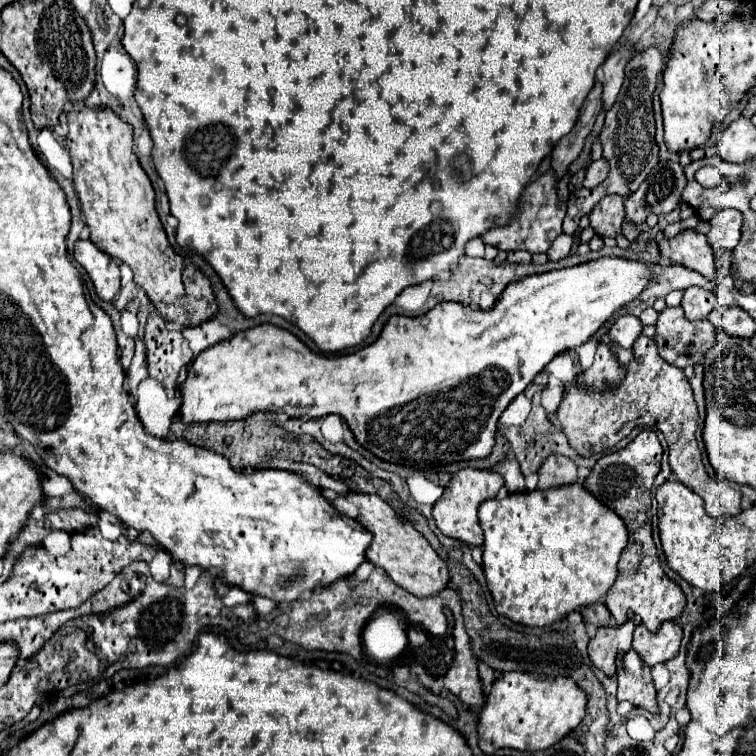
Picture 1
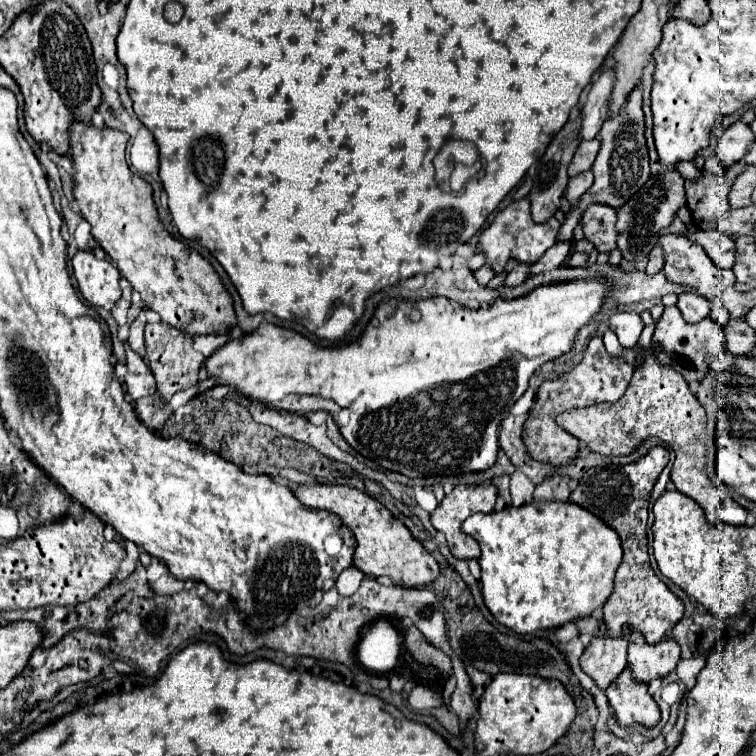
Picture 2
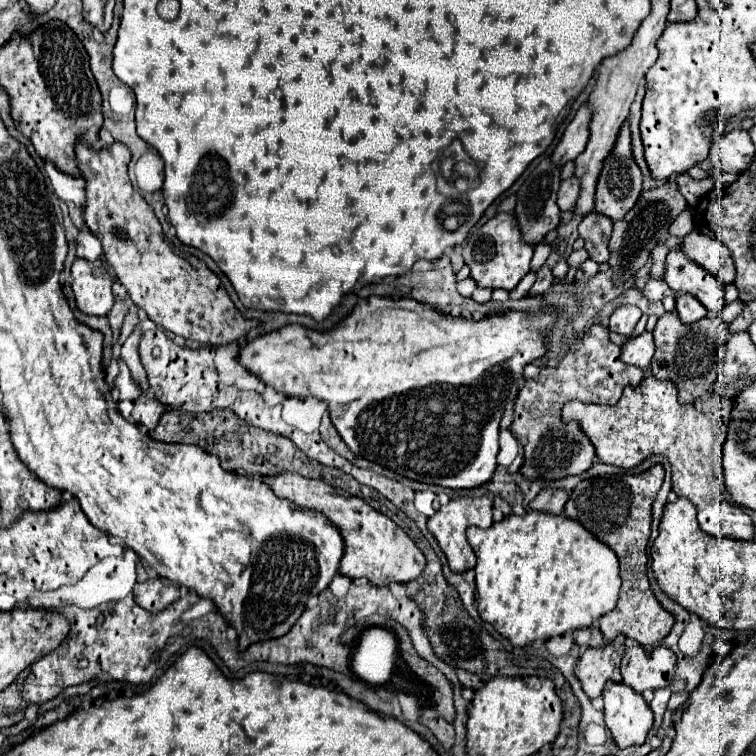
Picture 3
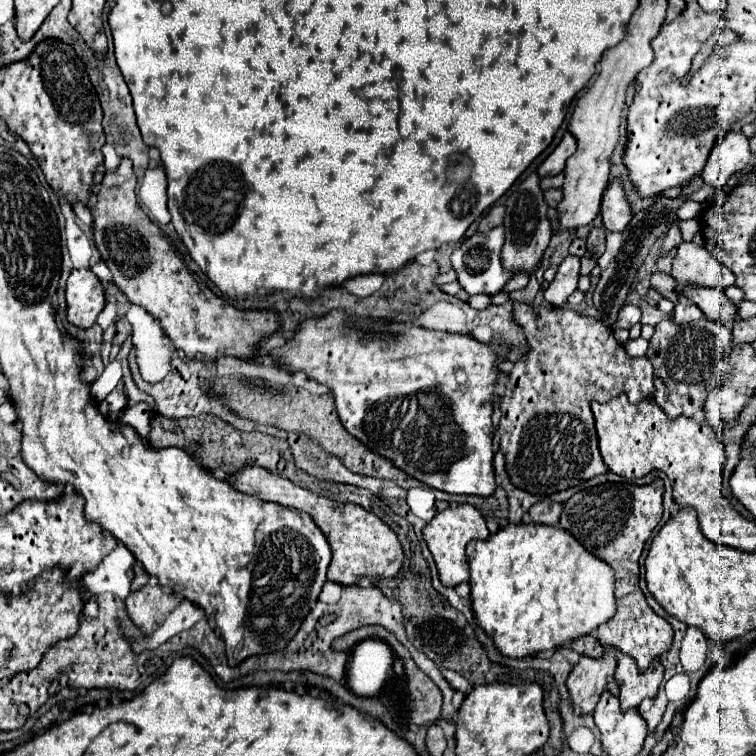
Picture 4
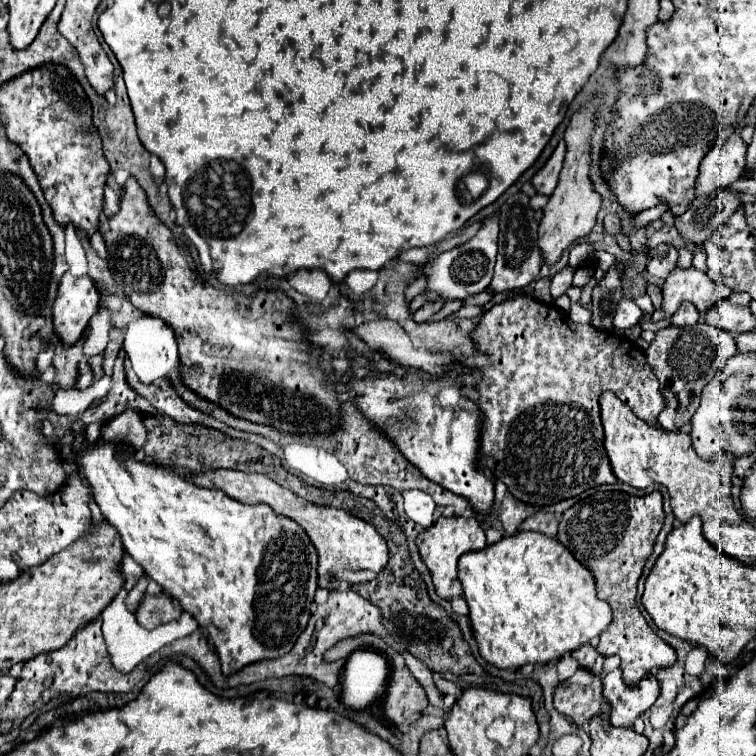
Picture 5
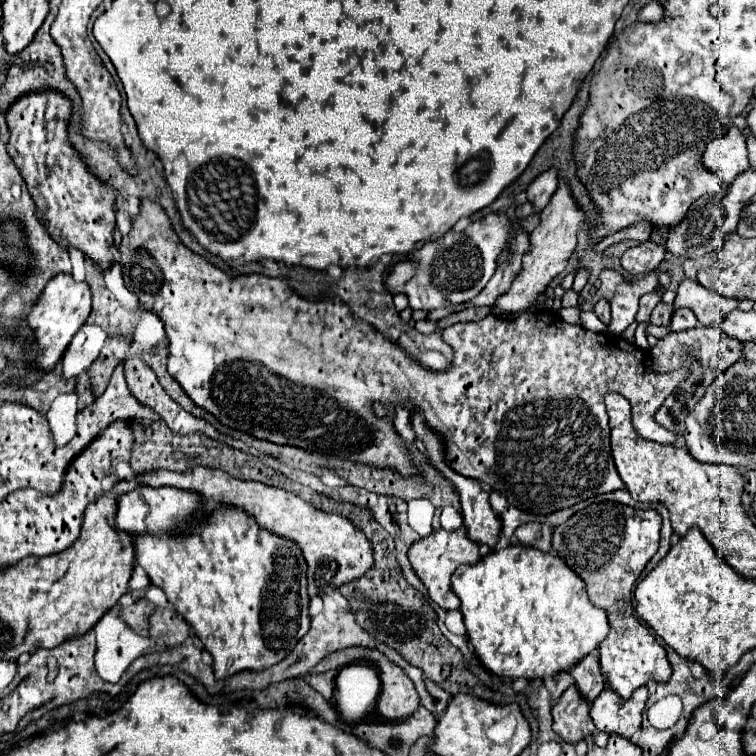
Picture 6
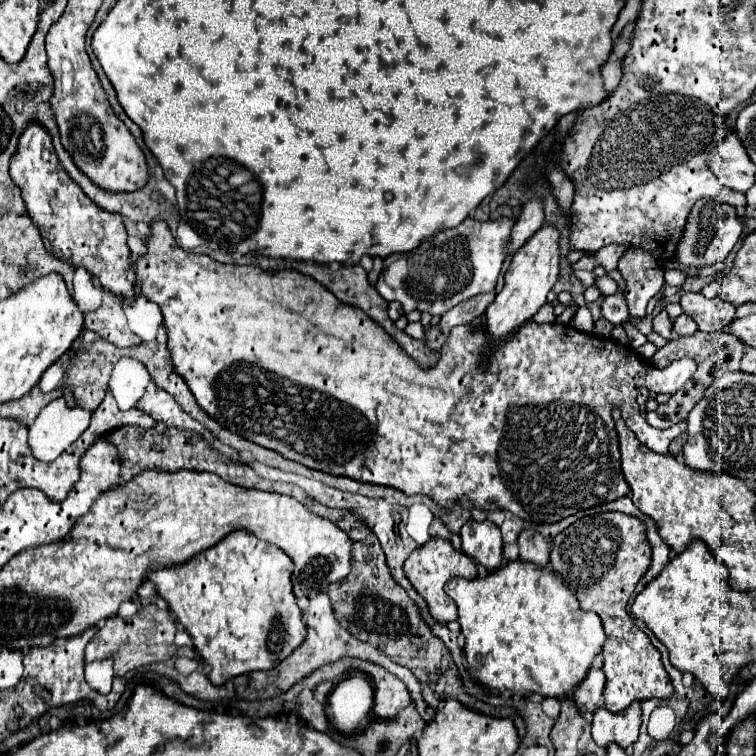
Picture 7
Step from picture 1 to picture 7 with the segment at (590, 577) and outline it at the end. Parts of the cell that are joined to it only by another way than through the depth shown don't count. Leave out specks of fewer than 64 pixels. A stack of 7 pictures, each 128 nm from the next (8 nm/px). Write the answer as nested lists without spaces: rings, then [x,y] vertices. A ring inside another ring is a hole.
[[[512,560],[482,578],[456,578],[456,582],[454,578],[448,580],[446,594],[458,606],[458,622],[466,638],[464,652],[468,660],[468,672],[472,680],[490,688],[520,692],[524,696],[530,692],[556,698],[570,696],[572,688],[586,676],[588,668],[592,666],[592,658],[602,650],[606,640],[600,616],[596,616],[596,612],[580,610],[574,590],[570,590],[560,574],[546,566]]]

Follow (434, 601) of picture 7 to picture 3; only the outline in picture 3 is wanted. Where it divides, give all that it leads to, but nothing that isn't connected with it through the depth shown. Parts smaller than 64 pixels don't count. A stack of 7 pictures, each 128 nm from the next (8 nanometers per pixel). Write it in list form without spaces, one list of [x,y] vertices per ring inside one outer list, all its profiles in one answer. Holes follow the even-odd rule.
[[[490,496],[452,498],[448,504],[440,506],[440,510],[434,516],[428,518],[428,530],[436,536],[440,548],[444,550],[444,554],[448,558],[448,564],[454,572],[466,572],[466,570],[476,566],[474,550],[466,540],[466,528],[472,526],[472,524],[482,526],[482,528],[488,528],[492,524],[492,498]]]

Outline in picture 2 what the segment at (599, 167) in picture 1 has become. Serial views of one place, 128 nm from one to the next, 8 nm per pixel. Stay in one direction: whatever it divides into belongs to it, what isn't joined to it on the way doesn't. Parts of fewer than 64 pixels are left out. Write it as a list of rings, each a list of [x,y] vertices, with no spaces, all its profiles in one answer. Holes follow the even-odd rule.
[[[590,170],[582,172],[582,174],[574,176],[574,178],[570,178],[568,188],[566,188],[566,198],[570,200],[570,204],[574,204],[576,198],[580,198],[592,184],[594,184],[594,176],[592,176]]]

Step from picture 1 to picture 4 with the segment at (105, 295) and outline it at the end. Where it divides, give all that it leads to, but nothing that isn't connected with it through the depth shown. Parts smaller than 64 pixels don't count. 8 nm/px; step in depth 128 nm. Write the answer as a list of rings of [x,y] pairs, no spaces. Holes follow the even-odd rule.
[[[90,268],[72,270],[66,284],[66,302],[68,302],[68,320],[74,326],[90,328],[96,324],[98,314],[106,306],[104,286],[100,278]]]

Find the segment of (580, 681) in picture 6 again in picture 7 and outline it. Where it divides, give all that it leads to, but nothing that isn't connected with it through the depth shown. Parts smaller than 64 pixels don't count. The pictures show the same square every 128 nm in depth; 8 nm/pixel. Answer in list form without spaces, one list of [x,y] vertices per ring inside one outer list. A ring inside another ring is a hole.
[[[590,668],[586,678],[574,688],[574,702],[586,718],[590,718],[590,714],[600,706],[604,682],[604,672],[600,668]]]

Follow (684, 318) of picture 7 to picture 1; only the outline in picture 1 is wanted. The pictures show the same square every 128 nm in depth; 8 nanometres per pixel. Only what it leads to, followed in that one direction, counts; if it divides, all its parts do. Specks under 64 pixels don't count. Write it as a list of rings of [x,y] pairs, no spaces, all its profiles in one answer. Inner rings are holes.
[[[690,286],[684,290],[682,308],[688,320],[702,320],[716,308],[716,294],[698,286]]]

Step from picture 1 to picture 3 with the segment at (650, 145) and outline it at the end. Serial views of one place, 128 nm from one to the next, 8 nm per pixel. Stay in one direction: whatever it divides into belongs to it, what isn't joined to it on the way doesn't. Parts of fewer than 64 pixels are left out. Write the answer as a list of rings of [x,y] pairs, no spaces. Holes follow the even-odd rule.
[[[624,122],[624,126],[618,132],[616,144],[614,144],[612,152],[606,156],[602,172],[598,176],[596,196],[594,196],[594,208],[596,208],[596,212],[610,216],[614,222],[622,220],[626,216],[626,212],[638,200],[640,192],[642,192],[642,170],[640,170],[640,166],[636,164],[636,160],[632,156],[632,134],[630,134],[628,122]],[[540,242],[538,246],[536,246],[536,250],[534,250],[534,258],[532,258],[532,270],[538,270],[544,262],[546,262],[546,258],[548,258],[548,254],[554,250],[554,242]]]

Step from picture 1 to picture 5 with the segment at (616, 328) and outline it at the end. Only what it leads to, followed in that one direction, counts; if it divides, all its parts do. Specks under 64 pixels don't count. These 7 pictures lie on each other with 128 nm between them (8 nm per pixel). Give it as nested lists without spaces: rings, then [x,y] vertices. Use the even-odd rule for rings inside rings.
[[[622,298],[614,316],[614,326],[624,328],[624,330],[632,328],[638,324],[640,316],[642,316],[642,310],[636,306],[636,302],[632,302],[630,298]]]

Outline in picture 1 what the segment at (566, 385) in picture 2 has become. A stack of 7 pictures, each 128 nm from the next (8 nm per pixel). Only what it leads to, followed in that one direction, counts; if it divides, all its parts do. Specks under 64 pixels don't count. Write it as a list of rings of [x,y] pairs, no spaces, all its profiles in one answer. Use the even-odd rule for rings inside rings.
[[[598,344],[594,364],[580,374],[578,384],[592,386],[594,390],[604,390],[604,388],[620,384],[622,378],[624,378],[624,370],[616,362],[616,358],[610,354],[610,348],[606,344]]]

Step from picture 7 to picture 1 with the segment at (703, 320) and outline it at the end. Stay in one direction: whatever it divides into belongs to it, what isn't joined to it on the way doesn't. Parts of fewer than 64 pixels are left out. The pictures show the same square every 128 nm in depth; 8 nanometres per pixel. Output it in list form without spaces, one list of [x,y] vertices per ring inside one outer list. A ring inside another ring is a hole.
[[[722,210],[712,220],[712,232],[708,234],[708,242],[716,250],[732,250],[740,242],[740,228],[744,224],[744,216],[740,210]]]

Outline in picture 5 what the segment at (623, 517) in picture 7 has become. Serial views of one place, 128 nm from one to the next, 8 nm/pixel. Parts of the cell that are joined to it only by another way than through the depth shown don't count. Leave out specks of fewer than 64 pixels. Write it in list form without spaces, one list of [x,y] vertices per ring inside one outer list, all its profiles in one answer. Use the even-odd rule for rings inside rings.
[[[614,490],[608,494],[606,502],[602,492],[586,502],[576,502],[562,514],[558,540],[596,576],[598,596],[612,606],[614,620],[600,634],[598,652],[604,656],[618,654],[628,684],[636,684],[646,672],[654,668],[666,668],[676,662],[676,652],[666,644],[646,622],[636,602],[636,584],[642,574],[644,562],[652,552],[652,544],[664,524],[662,494],[650,492],[644,496],[634,496],[628,492]]]

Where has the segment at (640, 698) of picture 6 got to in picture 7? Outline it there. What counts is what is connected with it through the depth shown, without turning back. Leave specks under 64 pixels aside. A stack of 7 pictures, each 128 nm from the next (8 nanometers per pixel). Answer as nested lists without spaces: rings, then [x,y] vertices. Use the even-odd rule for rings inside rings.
[[[632,702],[624,712],[612,714],[604,706],[594,712],[592,720],[592,738],[598,746],[608,746],[610,742],[628,748],[636,742],[638,730],[642,724],[642,708],[640,702]]]

